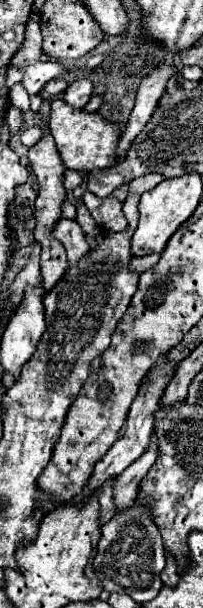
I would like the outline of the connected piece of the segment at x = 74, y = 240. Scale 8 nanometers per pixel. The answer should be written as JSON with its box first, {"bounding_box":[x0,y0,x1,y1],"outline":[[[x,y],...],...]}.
{"bounding_box":[53,218,91,264],"outline":[[[61,218],[53,230],[53,236],[59,238],[67,250],[67,260],[71,264],[77,264],[85,254],[89,254],[91,246],[85,240],[85,234],[81,230],[81,226],[75,220],[67,220]]]}

